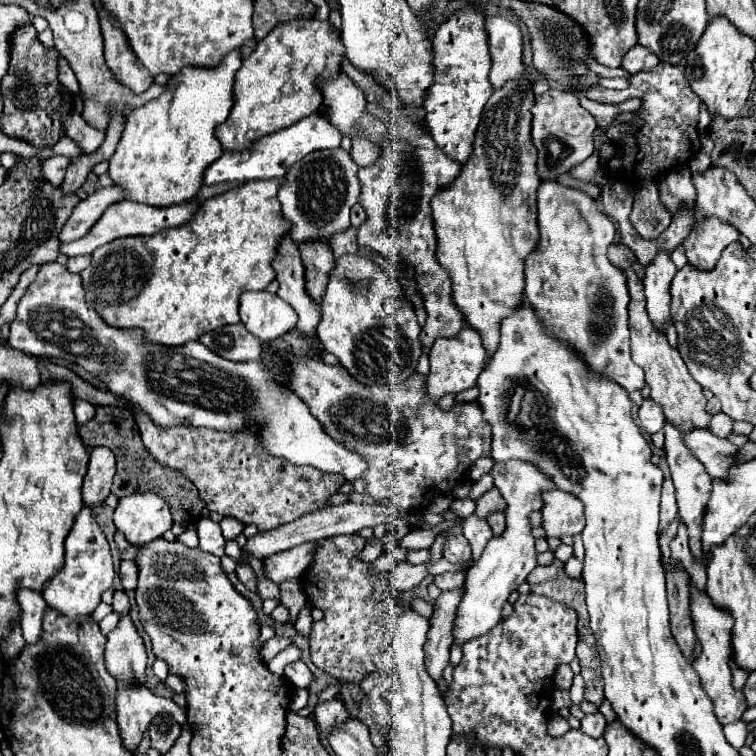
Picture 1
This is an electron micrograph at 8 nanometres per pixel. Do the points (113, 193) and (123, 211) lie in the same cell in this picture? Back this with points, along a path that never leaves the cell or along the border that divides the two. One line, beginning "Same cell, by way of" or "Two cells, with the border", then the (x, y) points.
Two cells, with the border (77, 240), (78, 238), (83, 238), (92, 229), (92, 226), (96, 225), (97, 219), (100, 219), (100, 216), (104, 214), (108, 206), (125, 199)

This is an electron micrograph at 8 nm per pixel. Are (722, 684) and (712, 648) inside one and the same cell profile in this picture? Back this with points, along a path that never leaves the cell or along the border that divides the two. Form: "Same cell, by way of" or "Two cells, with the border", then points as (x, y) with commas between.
Same cell, by way of (718, 675)

